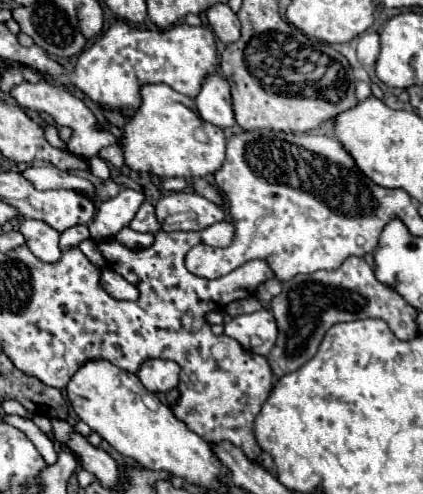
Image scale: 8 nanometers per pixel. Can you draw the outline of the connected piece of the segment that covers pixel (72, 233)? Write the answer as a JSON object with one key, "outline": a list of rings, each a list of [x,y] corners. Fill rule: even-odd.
{"outline":[[[77,225],[67,229],[61,235],[61,251],[67,251],[67,247],[77,247],[83,239],[89,239],[89,229],[85,225]]]}

